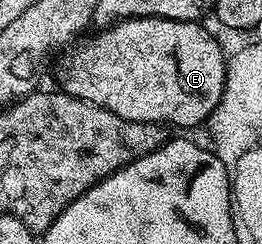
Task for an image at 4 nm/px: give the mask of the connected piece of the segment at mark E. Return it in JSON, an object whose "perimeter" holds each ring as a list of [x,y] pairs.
{"perimeter":[[[154,16],[118,20],[115,24],[97,30],[93,40],[78,39],[64,53],[66,56],[57,68],[60,87],[68,96],[77,96],[89,104],[111,110],[111,114],[119,114],[119,118],[131,122],[174,124],[177,128],[204,125],[215,106],[219,106],[225,85],[227,56],[221,53],[220,42],[203,25],[191,20],[168,20]]]}

